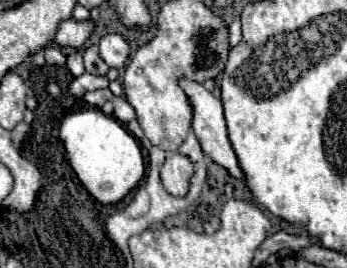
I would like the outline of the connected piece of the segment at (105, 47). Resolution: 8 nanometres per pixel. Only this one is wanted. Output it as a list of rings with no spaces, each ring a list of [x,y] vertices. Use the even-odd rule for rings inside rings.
[[[116,33],[104,35],[98,43],[98,49],[100,49],[100,57],[104,59],[104,63],[108,67],[116,67],[116,69],[122,69],[128,61],[128,55],[130,55],[128,43]]]

